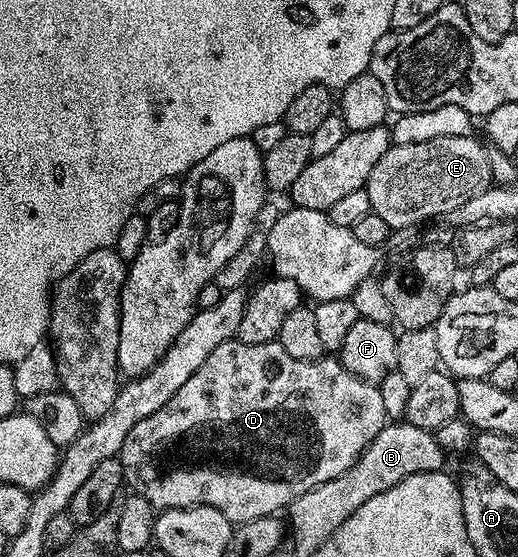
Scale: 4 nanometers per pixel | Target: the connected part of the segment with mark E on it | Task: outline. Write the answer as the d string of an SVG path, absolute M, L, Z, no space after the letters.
M474 135L461 138L433 138L433 142L417 142L416 144L392 143L391 148L377 166L373 166L373 174L369 174L366 190L369 194L371 211L388 223L391 230L401 228L414 229L422 220L431 220L434 216L446 217L455 212L469 198L477 198L486 188L492 187L493 181L489 170L487 148L475 141Z

